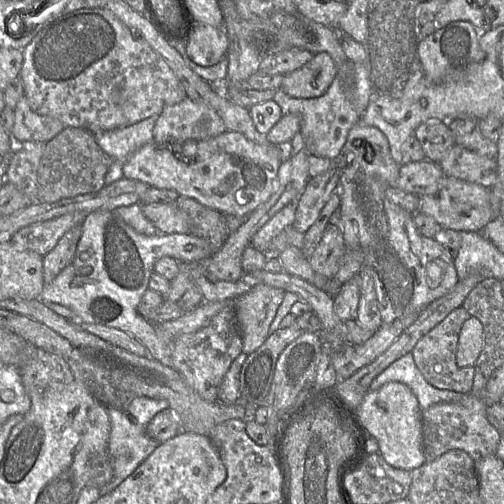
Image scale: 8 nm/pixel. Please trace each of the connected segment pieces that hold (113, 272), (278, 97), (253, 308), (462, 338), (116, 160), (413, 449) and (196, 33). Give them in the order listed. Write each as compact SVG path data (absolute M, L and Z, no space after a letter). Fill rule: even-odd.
M98 210L86 215L82 222L82 235L73 261L55 279L44 284L38 300L43 303L57 303L71 309L79 323L99 324L117 328L138 339L148 350L151 358L172 367L172 344L165 343L155 332L155 325L137 312L137 306L148 287L155 262L162 257L171 257L179 263L208 260L216 250L206 239L186 234L163 234L147 236L136 232L113 211Z
M369 59L361 63L353 64L355 84L353 92L348 95L340 78L336 75L325 94L311 99L294 98L278 89L273 97L281 108L283 115L296 114L301 118L300 134L302 134L305 150L309 155L336 159L346 143L349 130L359 122L361 114L366 110L369 99L373 94L370 83Z
M259 283L235 299L234 312L242 338L242 352L249 355L265 342L285 293Z
M471 316L462 325L458 338L456 354L457 364L460 367L475 365L483 349L483 325Z
M153 115L125 128L93 133L99 147L113 157L113 163L104 177L105 185L122 179L127 160L143 145L154 142L153 128L158 117Z
M389 382L375 391L368 391L355 410L365 432L373 436L379 446L379 453L394 468L410 470L426 463L423 449L422 409L413 391L400 382Z
M197 24L185 42L187 56L203 67L218 63L226 56L229 46L229 38L223 26L206 24Z

